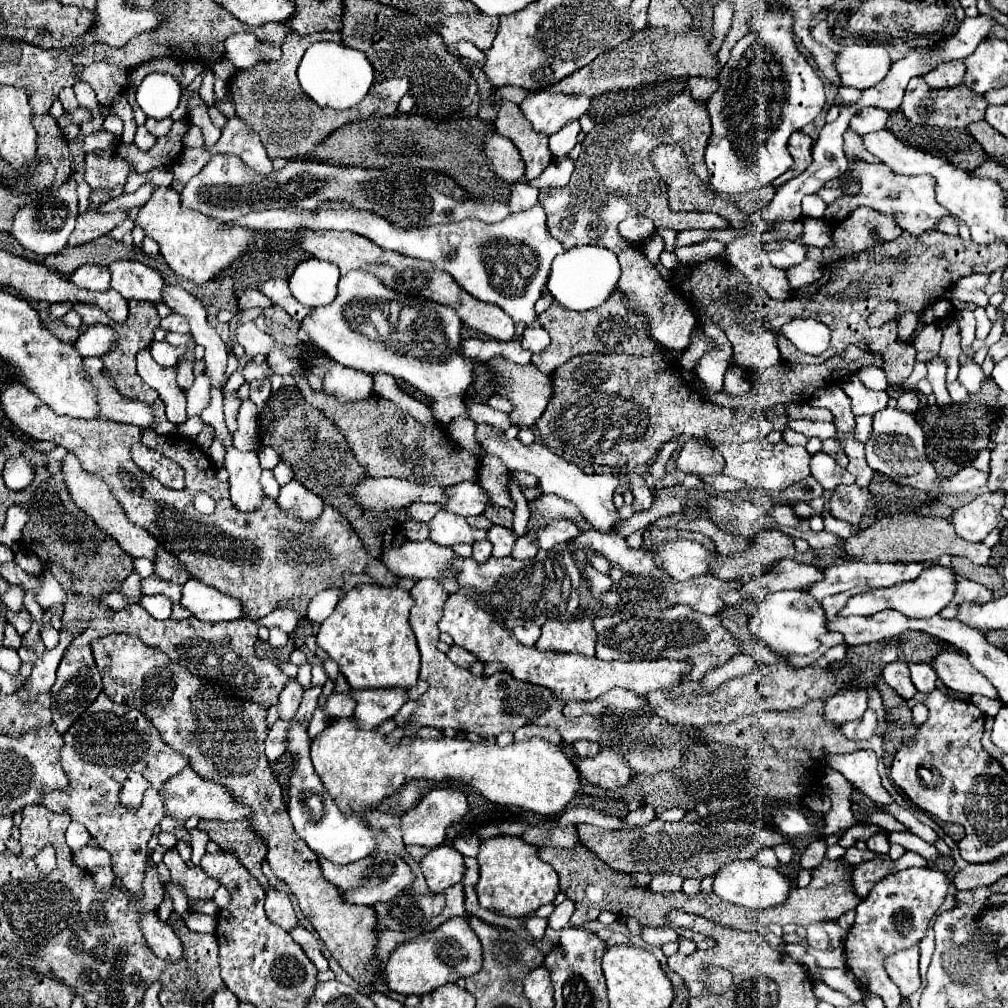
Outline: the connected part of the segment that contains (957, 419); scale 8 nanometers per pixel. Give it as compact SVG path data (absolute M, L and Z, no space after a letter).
M987 378L979 394L971 394L963 404L951 404L951 408L941 408L937 404L925 404L925 396L921 396L921 404L915 412L915 420L921 424L927 438L927 456L929 460L945 460L945 478L955 476L965 462L971 462L981 448L989 446L989 424L999 418L997 408L999 388Z

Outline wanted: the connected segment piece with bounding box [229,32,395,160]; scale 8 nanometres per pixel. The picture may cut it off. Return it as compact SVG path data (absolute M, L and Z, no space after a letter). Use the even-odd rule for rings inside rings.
M289 32L281 50L283 56L275 64L257 64L249 70L239 70L235 78L231 80L231 98L237 108L237 116L243 118L249 126L253 126L261 142L271 158L305 158L315 150L315 146L327 138L335 128L341 128L343 124L355 122L355 120L365 120L373 112L375 114L387 114L395 112L395 108L347 108L347 110L333 110L333 108L321 108L301 92L299 80L297 80L297 66L301 62L301 56L313 42L321 40L331 40L331 42L341 42L339 32L317 32L309 36L299 36L295 32ZM263 82L263 90L257 92L257 86Z

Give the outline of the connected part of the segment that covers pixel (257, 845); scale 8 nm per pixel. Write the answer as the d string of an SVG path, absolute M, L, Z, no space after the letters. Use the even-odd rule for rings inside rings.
M199 820L199 830L205 830L219 848L235 852L241 858L241 864L265 886L269 888L267 878L261 872L261 862L267 856L267 844L261 834L257 834L247 820L237 820L229 824L221 824L217 820Z

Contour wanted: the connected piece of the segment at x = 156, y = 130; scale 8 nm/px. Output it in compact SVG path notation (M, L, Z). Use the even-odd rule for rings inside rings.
M147 118L145 128L147 128L153 136L165 136L165 134L171 130L171 124L173 124L171 118L165 118L165 120L153 120L153 118Z

